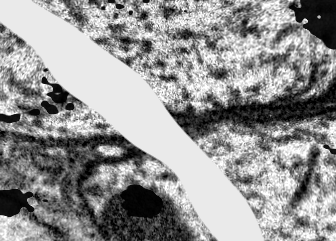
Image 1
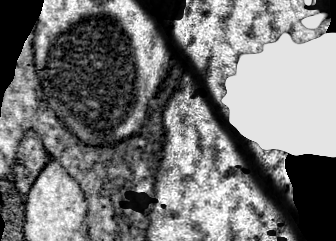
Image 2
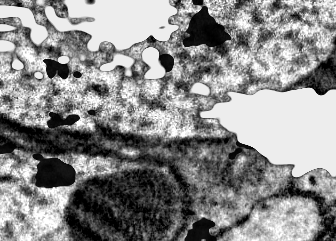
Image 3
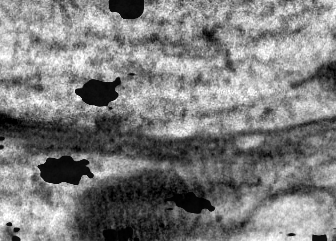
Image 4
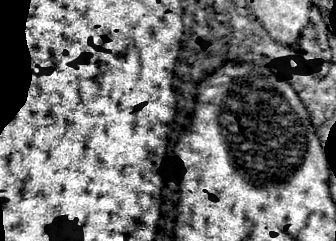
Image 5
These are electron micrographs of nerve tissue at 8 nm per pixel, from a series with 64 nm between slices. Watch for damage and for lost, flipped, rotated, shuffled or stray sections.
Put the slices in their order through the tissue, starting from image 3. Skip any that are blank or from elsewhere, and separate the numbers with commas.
3, 4, 2, 5, 1

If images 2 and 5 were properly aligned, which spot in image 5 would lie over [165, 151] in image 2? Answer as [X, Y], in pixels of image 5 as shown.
[175, 73]

